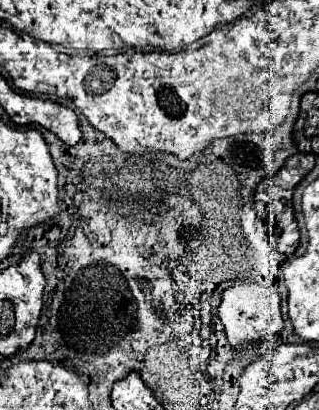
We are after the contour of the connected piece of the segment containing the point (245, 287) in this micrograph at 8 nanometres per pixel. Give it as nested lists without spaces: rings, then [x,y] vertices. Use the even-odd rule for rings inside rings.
[[[233,283],[231,287],[223,289],[221,293],[221,305],[219,305],[219,319],[225,327],[227,339],[233,347],[243,345],[247,341],[271,341],[277,331],[283,329],[283,317],[281,317],[281,299],[279,293],[271,285],[259,285],[259,283]]]

